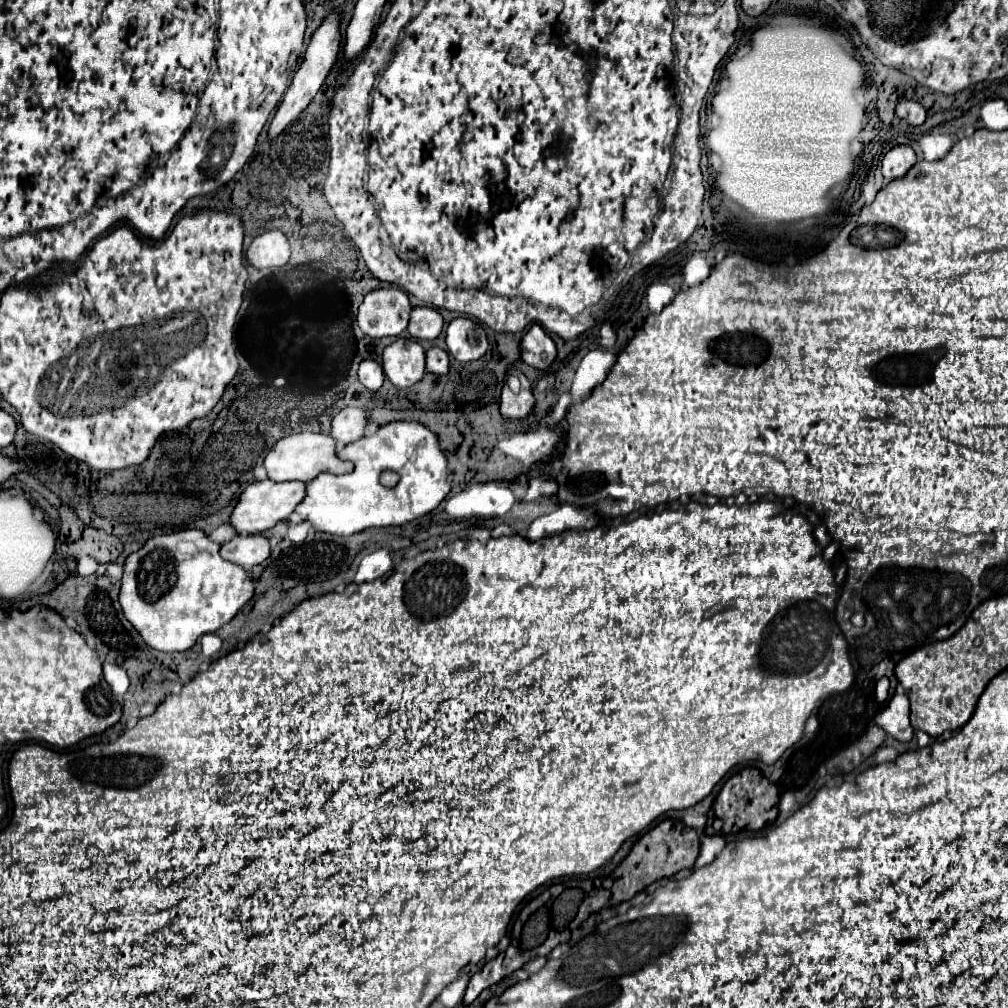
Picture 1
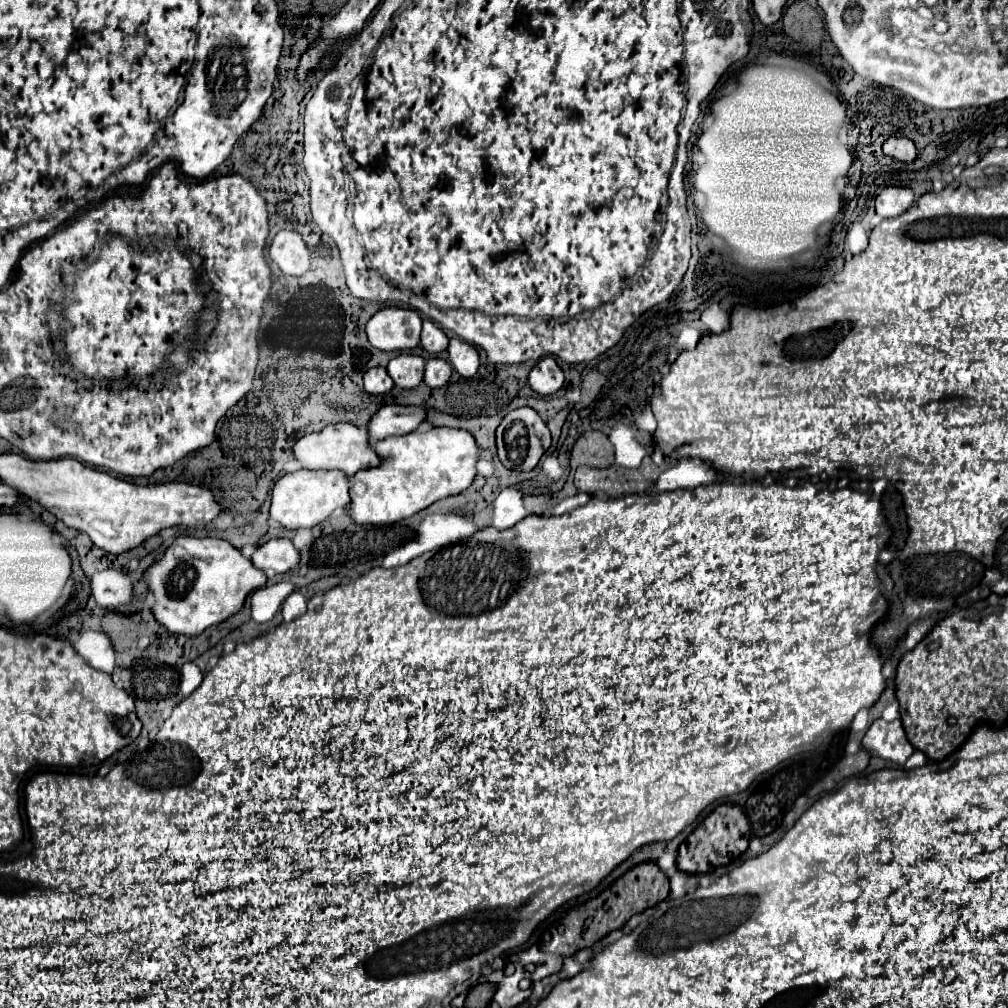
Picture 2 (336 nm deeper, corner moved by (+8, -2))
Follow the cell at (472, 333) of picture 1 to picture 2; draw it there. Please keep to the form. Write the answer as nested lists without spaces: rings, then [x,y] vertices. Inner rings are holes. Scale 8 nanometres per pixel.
[[[452,337],[450,345],[448,345],[448,353],[450,353],[450,363],[452,367],[462,375],[462,377],[474,377],[478,371],[478,351],[474,349],[474,345]]]

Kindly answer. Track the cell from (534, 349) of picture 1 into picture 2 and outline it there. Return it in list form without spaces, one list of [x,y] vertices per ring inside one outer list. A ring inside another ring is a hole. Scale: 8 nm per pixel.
[[[544,357],[536,363],[536,367],[530,371],[528,385],[538,395],[554,395],[564,385],[564,373],[558,367],[558,363],[552,357]]]

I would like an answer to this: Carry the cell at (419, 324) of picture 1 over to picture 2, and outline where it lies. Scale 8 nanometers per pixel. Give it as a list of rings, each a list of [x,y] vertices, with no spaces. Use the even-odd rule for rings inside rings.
[[[424,319],[422,323],[422,347],[428,351],[428,353],[440,353],[448,347],[448,335],[436,325],[432,323],[430,319]]]

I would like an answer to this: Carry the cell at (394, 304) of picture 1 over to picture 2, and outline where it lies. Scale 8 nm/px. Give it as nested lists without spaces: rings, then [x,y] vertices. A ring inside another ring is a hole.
[[[386,307],[366,323],[366,333],[368,341],[380,351],[404,351],[420,343],[420,325],[418,311]]]

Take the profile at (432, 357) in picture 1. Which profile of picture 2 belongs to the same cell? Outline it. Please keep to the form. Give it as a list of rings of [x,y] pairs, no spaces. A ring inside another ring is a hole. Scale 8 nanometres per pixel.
[[[434,357],[426,363],[426,373],[424,373],[424,383],[432,389],[436,387],[442,387],[450,381],[450,375],[452,375],[452,367],[448,361],[440,359],[440,357]]]

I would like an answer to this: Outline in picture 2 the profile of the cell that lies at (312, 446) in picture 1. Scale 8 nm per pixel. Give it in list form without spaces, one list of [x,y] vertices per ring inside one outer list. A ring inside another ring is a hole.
[[[334,423],[324,427],[320,433],[304,435],[294,445],[294,455],[298,461],[302,461],[304,469],[338,469],[346,475],[354,475],[356,471],[376,467],[382,463],[382,459],[372,451],[370,435],[366,427],[356,427],[352,423]]]

